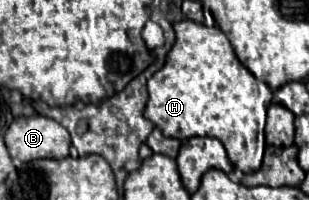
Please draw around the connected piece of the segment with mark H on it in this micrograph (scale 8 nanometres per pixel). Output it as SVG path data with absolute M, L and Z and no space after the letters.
M184 19L180 23L174 23L176 31L176 43L168 53L166 65L156 71L148 79L148 93L150 99L146 103L146 119L150 119L166 137L174 137L180 141L186 141L190 137L214 137L222 141L228 159L236 169L242 173L254 173L262 165L266 149L265 125L267 109L272 103L272 91L266 83L258 81L236 57L228 37L218 27L206 27L204 23L196 23L190 19Z

